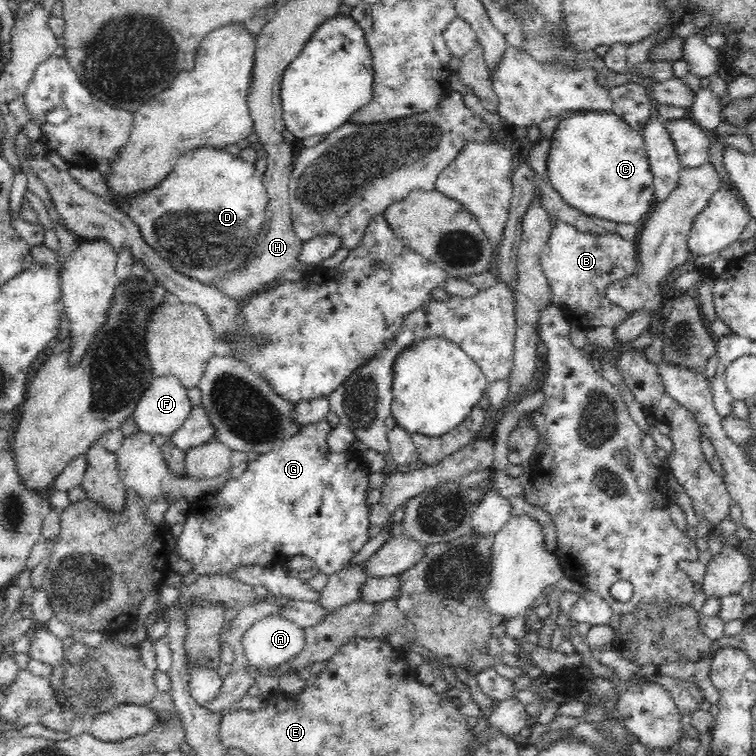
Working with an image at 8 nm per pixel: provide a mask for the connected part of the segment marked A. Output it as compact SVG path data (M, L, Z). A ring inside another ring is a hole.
M272 614L254 622L242 643L250 665L270 669L292 660L306 646L306 635L291 619Z

